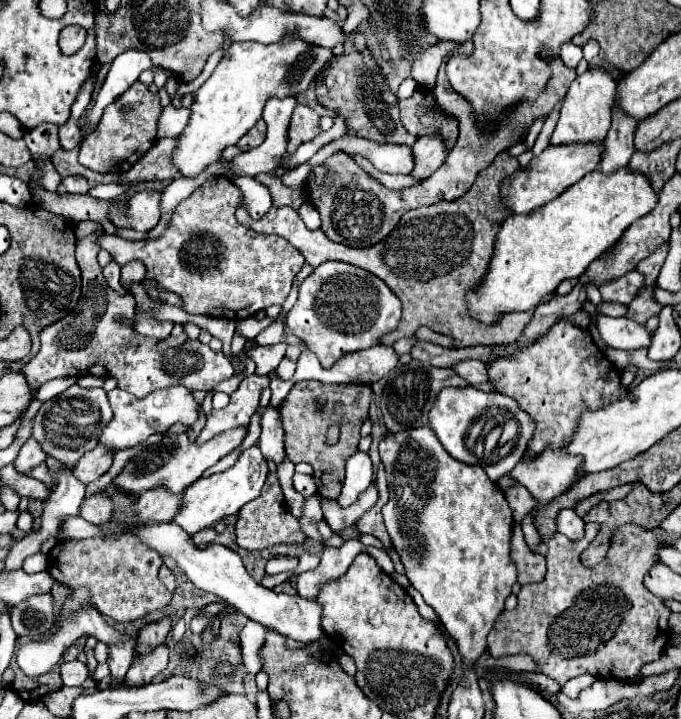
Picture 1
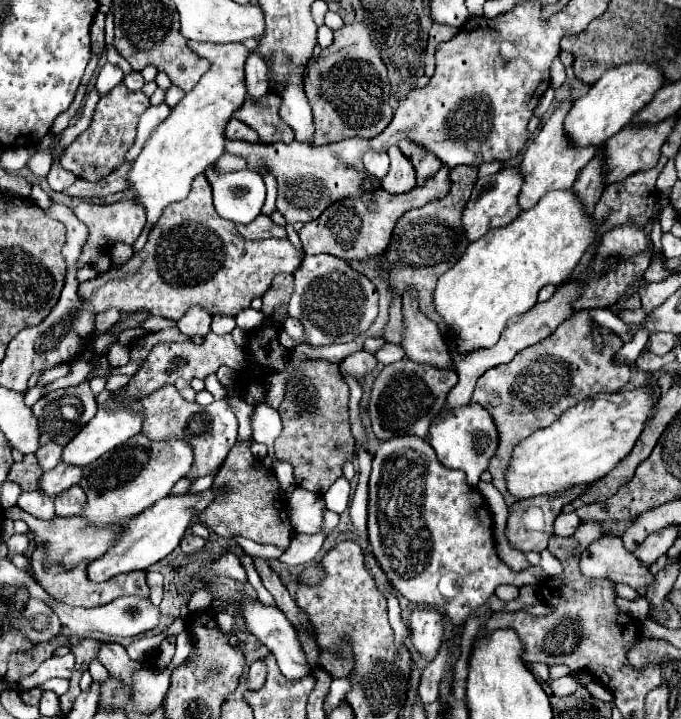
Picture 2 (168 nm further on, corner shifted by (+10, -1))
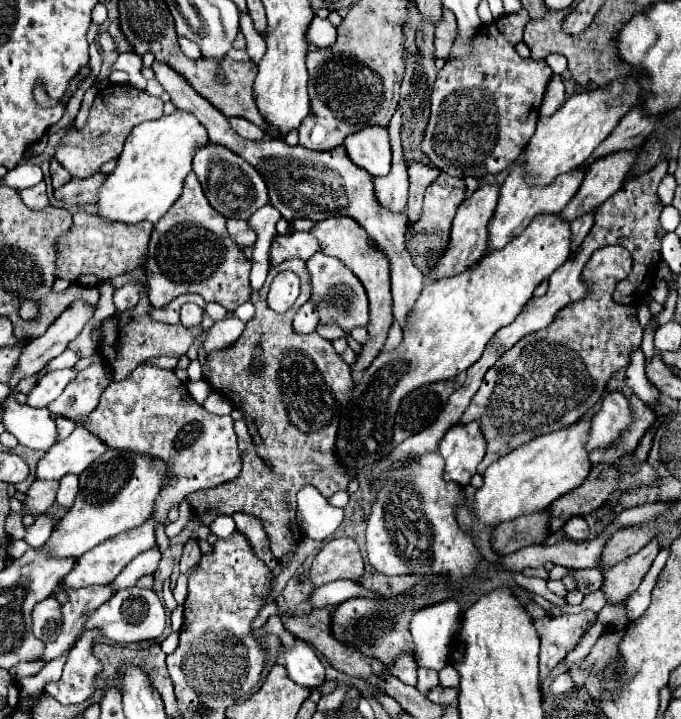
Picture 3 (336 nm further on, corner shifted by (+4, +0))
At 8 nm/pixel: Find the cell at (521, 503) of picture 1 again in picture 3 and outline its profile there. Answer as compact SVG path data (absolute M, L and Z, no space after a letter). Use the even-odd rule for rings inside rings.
M605 246L599 248L591 262L587 262L587 270L583 270L583 282L591 282L591 290L587 290L587 298L583 302L571 302L571 306L565 306L565 310L559 310L555 316L555 322L547 326L547 330L537 330L535 334L527 334L521 338L511 350L507 350L485 374L481 388L477 390L475 398L471 400L469 408L463 412L463 418L459 424L479 422L487 452L485 458L479 464L479 474L485 472L485 468L499 460L501 456L507 456L517 446L555 432L563 430L577 420L581 420L589 408L593 408L609 382L609 378L629 364L629 354L633 348L639 348L643 338L643 328L637 322L637 314L633 306L617 304L613 302L613 290L619 280L627 278L631 272L631 254L623 246Z

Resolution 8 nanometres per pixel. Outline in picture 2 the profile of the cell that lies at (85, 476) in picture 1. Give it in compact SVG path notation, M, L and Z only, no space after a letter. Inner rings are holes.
M59 463L53 471L43 473L39 481L39 489L51 497L59 495L61 491L69 489L71 485L77 485L81 481L83 467L67 467L67 463Z

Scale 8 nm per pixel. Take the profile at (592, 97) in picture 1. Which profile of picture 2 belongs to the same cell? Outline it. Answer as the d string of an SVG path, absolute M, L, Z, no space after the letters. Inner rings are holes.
M573 99L561 101L561 105L553 111L553 115L549 115L549 119L543 123L541 131L537 131L533 135L533 139L529 141L529 147L527 147L525 157L521 161L521 171L525 175L525 185L523 185L521 195L519 195L519 205L521 205L523 211L531 209L545 193L549 193L553 189L571 189L575 179L577 179L577 173L595 155L595 147L577 147L565 135L563 123L565 123L565 115L569 113L569 107L573 107Z

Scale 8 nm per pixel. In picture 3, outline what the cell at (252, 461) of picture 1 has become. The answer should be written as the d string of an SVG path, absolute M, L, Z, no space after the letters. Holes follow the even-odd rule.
M147 520L143 522L141 526L133 528L133 530L127 530L123 534L117 534L115 538L95 546L93 550L89 550L87 554L83 554L81 558L77 558L77 564L75 568L63 576L63 582L61 582L61 588L87 588L87 586L97 586L97 584L111 584L115 580L115 576L135 558L139 556L141 552L145 550L151 550L151 548L157 548L157 542L155 542L155 522Z

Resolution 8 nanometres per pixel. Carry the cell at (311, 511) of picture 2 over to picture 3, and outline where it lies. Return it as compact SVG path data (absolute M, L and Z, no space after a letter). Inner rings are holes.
M303 486L297 492L297 522L305 536L325 542L343 522L343 508L331 506L315 486Z

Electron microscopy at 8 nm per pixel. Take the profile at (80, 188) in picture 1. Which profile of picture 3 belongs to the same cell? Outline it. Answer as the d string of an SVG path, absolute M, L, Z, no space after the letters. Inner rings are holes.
M51 158L51 162L49 162L49 172L51 172L53 188L59 188L59 186L63 186L63 184L67 184L71 180L71 174L55 158Z

